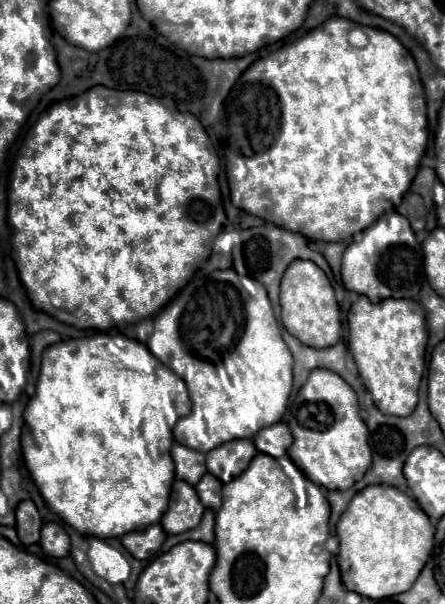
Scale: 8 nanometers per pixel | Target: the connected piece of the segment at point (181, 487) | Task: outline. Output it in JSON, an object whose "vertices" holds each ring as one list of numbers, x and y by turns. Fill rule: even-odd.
{"vertices":[[174,480,170,492,168,512,162,516,160,524,166,534,180,534,200,524,204,506,200,504,194,486,182,480]]}

